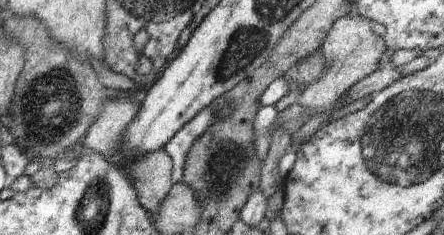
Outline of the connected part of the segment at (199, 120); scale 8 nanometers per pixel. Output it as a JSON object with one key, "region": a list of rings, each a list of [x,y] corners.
{"region":[[[216,106],[202,109],[165,144],[165,153],[172,159],[173,184],[182,181],[186,155],[195,140],[201,137],[206,129],[209,129],[209,126],[212,126],[218,120],[215,111],[217,111]]]}

